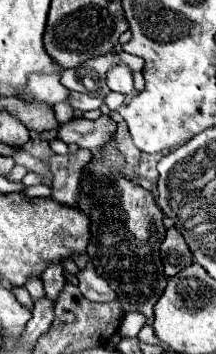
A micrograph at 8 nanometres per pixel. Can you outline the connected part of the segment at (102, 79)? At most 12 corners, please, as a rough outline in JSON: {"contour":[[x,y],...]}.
{"contour":[[122,51],[96,56],[62,72],[68,90],[106,98],[106,70],[142,71],[142,58]]}

